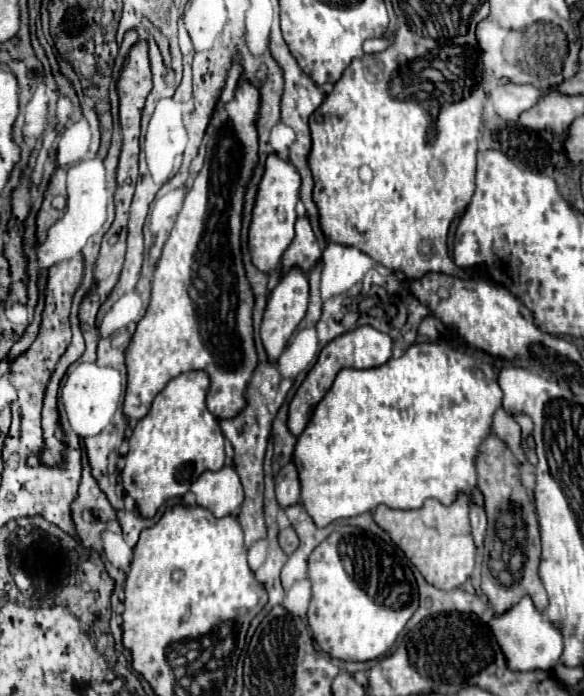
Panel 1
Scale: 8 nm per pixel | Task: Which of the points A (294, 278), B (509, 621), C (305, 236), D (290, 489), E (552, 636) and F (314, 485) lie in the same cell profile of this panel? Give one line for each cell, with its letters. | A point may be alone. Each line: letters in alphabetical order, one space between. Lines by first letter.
A
B E
C
D
F

